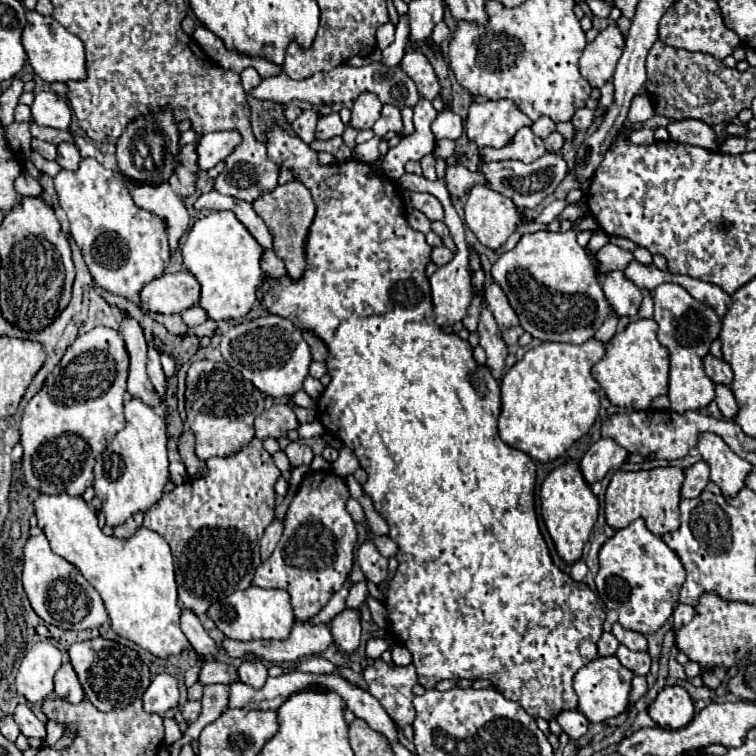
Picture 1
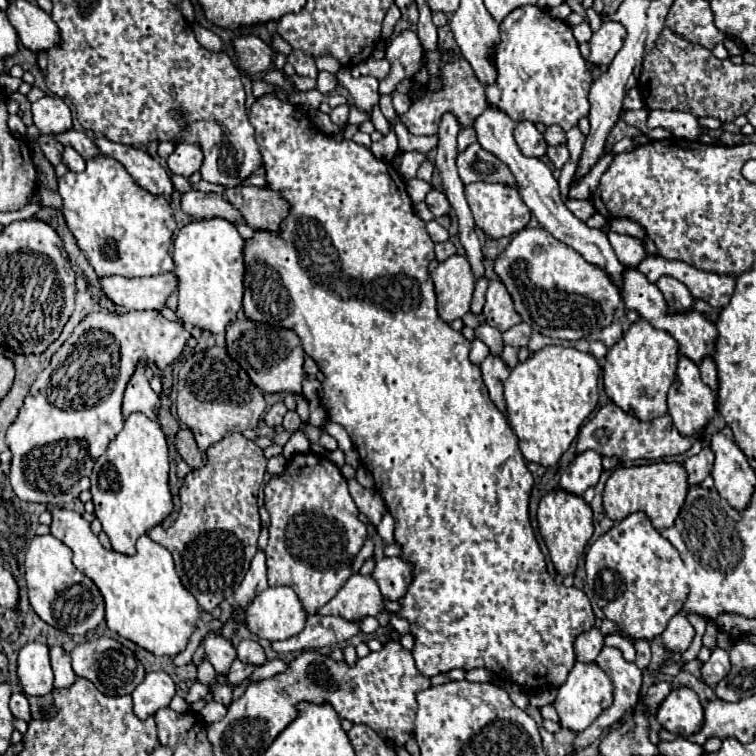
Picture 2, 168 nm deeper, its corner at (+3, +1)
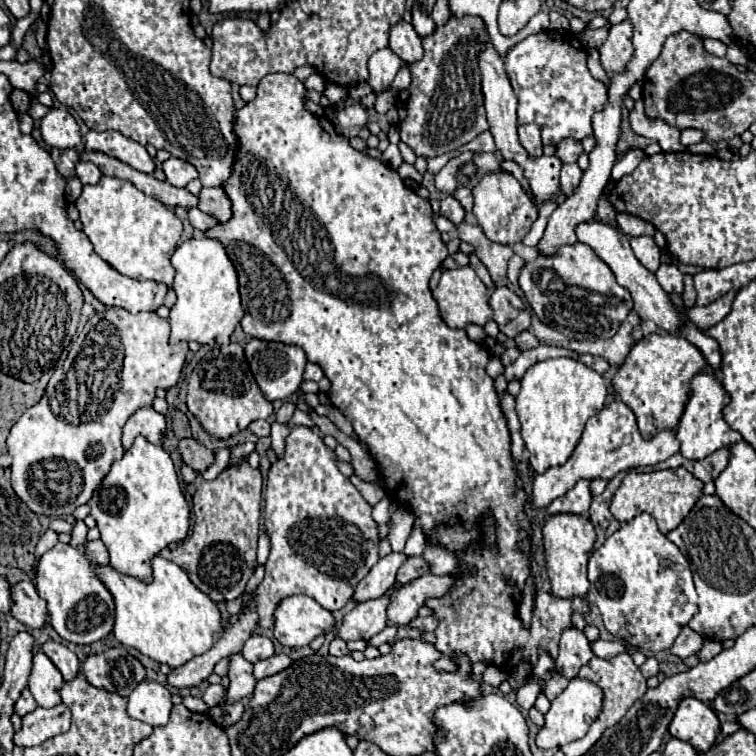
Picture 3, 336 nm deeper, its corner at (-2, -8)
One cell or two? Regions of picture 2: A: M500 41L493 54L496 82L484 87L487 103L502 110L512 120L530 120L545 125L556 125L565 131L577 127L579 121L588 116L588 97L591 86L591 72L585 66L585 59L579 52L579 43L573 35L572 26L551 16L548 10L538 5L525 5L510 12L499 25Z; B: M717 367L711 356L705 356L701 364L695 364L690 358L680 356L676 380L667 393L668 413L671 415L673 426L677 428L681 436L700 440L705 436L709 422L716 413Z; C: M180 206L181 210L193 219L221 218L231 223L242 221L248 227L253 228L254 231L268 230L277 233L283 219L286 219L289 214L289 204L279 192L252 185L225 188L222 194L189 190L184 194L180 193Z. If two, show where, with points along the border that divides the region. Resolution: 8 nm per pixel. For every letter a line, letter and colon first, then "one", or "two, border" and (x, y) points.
A: one
B: two, border (698, 364), (697, 367), (701, 379), (715, 391)
C: two, border (222, 194), (221, 196), (238, 211), (242, 220)

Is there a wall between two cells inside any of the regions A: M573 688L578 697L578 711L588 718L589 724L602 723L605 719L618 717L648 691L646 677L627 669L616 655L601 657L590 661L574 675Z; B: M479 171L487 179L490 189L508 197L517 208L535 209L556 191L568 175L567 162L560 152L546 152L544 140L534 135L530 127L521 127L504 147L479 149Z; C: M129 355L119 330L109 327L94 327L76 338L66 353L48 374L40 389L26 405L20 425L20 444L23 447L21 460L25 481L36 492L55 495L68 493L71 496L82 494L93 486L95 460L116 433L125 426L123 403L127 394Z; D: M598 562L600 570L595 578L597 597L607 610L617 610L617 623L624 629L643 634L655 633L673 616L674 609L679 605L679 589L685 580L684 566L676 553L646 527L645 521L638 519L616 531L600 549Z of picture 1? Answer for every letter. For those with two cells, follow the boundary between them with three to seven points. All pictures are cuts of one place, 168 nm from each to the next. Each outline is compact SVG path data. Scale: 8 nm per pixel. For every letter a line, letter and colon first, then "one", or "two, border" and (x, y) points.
A: two, border (636, 675), (631, 680), (628, 703), (630, 706)
B: two, border (545, 152), (532, 162), (524, 162), (517, 159), (480, 162)
C: one
D: one

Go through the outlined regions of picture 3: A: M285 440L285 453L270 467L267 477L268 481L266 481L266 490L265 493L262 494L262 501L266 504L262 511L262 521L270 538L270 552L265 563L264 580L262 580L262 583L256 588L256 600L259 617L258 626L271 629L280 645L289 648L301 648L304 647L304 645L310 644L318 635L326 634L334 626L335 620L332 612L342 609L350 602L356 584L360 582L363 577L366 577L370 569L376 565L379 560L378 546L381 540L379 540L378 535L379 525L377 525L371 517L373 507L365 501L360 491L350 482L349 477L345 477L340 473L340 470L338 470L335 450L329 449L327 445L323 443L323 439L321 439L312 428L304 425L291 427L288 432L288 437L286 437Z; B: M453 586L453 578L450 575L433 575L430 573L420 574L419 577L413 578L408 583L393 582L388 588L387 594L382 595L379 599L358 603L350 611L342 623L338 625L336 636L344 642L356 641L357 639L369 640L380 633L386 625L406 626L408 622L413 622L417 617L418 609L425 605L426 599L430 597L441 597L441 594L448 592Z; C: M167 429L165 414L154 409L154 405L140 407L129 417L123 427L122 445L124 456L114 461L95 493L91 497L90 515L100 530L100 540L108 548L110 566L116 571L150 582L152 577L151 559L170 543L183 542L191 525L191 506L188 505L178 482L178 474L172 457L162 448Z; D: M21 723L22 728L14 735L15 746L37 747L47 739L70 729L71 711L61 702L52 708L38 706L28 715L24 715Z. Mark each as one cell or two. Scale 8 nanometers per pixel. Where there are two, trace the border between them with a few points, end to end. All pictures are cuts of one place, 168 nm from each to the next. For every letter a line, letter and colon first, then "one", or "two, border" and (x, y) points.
A: two, border (331, 612), (307, 594), (291, 594), (282, 598), (275, 606), (272, 614), (271, 628)
B: two, border (387, 594), (386, 615), (389, 623)
C: two, border (160, 444), (139, 435), (125, 450)
D: one

